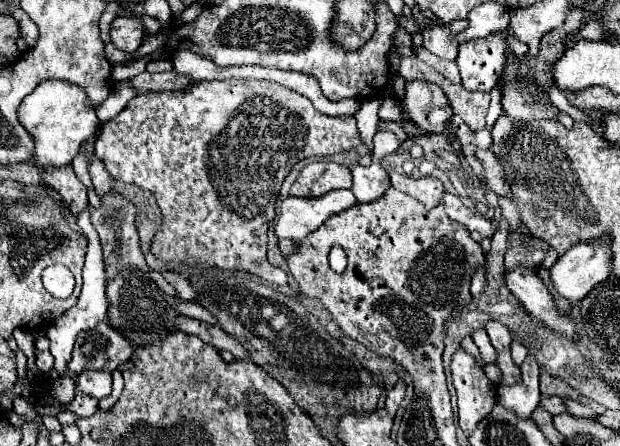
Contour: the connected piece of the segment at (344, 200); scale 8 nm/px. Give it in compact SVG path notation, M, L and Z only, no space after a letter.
M340 189L323 195L321 199L287 197L281 203L281 215L275 227L277 237L301 241L307 233L321 227L331 215L345 211L357 203L351 190Z

